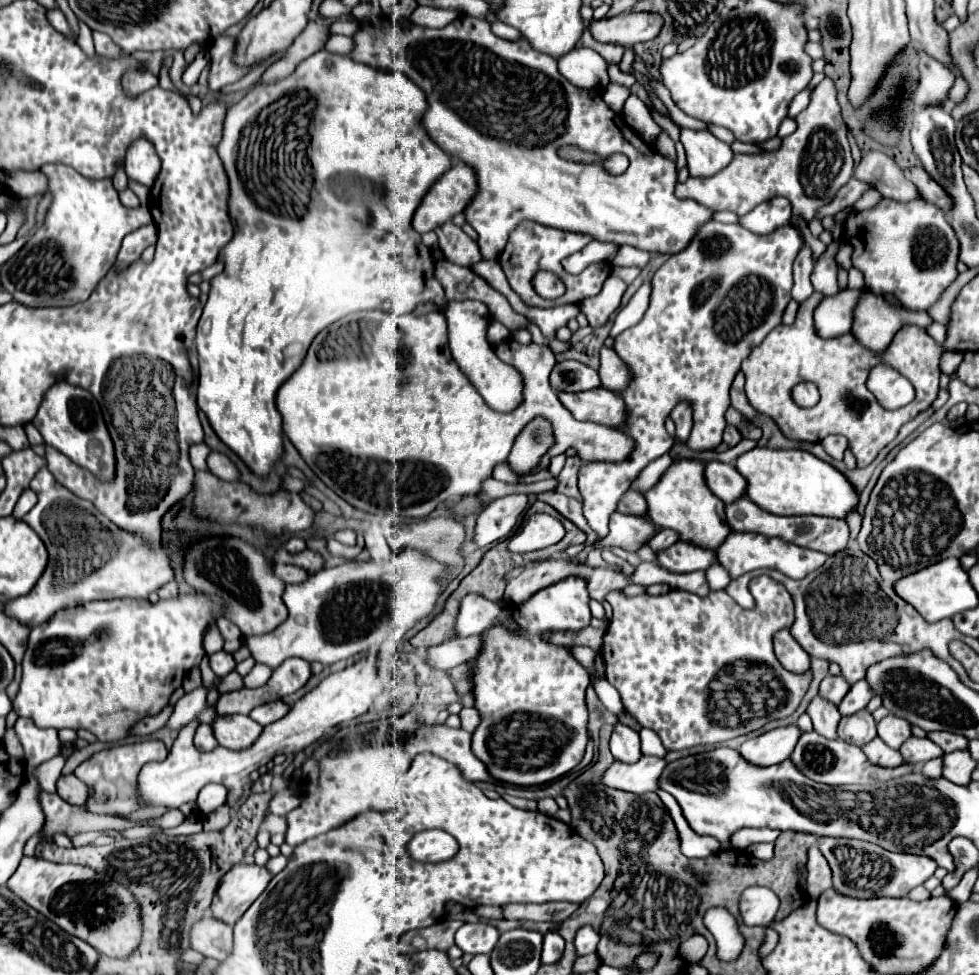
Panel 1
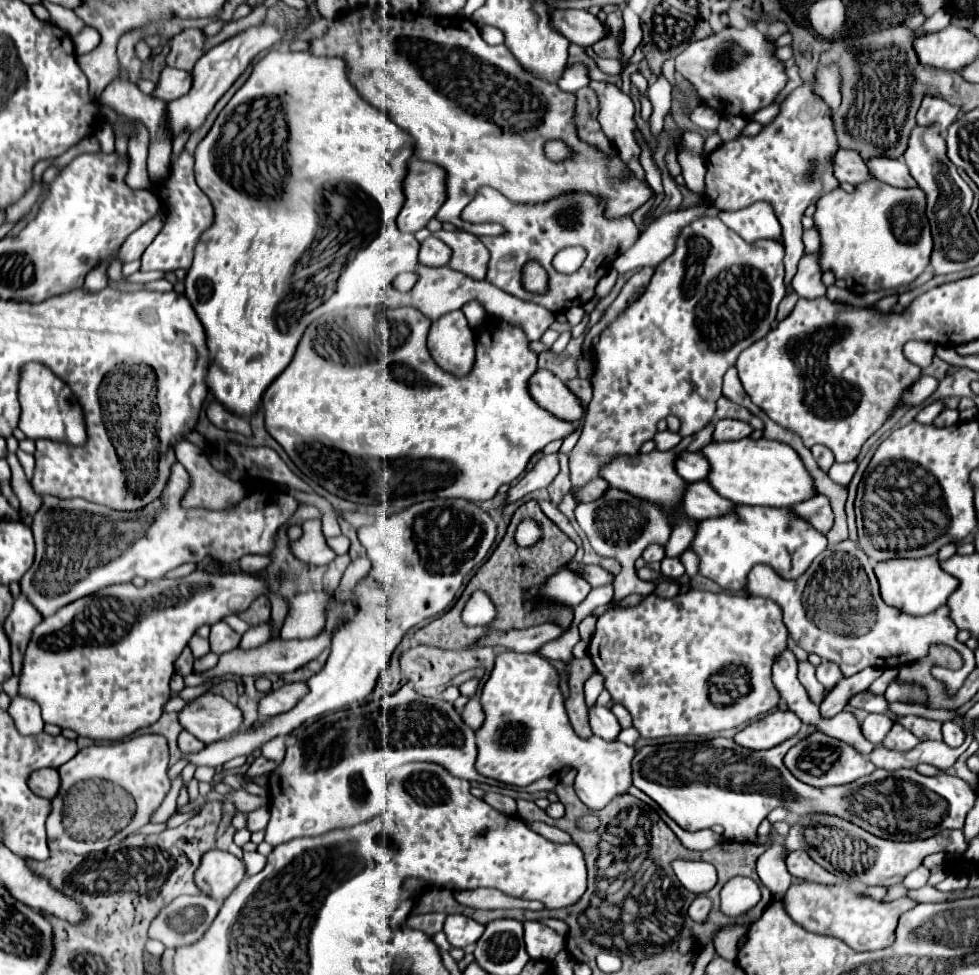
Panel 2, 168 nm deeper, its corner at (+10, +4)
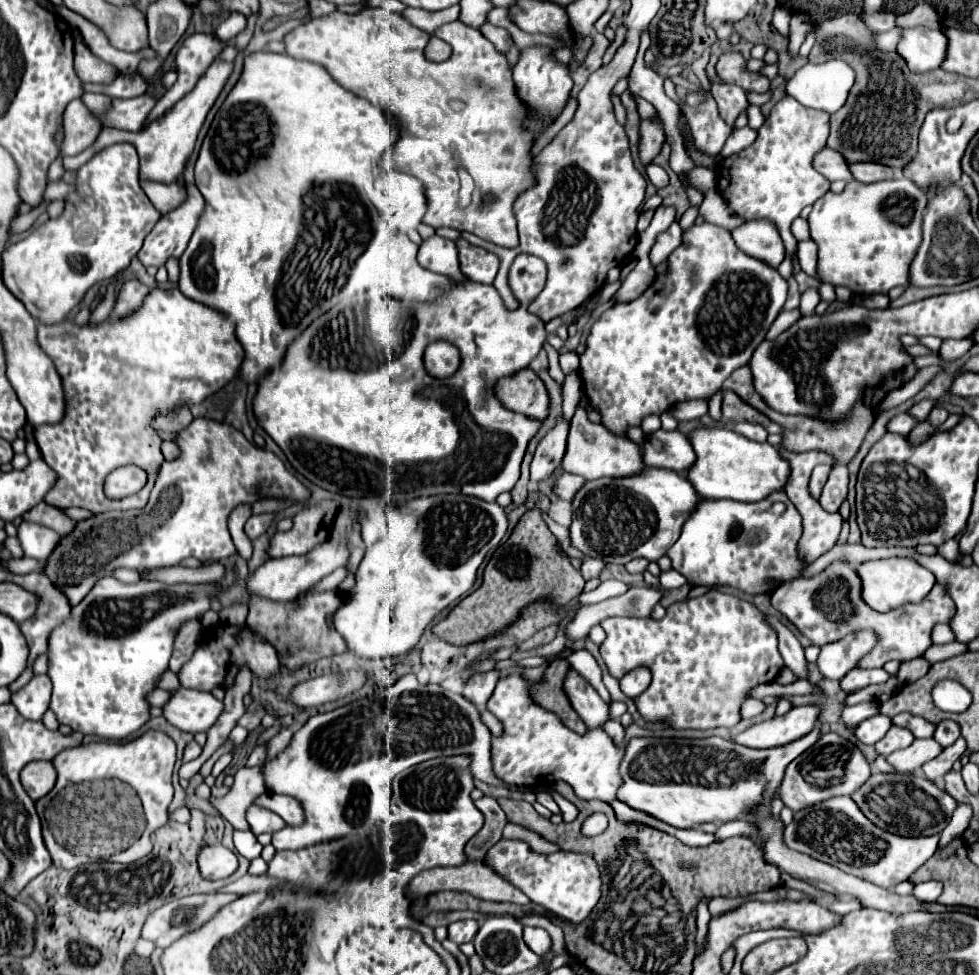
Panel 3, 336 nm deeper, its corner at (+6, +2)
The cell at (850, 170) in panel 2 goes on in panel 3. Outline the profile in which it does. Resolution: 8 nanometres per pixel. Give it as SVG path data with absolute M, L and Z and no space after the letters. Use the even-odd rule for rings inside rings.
M821 148L815 156L813 156L813 168L823 174L829 182L833 180L849 180L849 168L845 164L845 160L841 160L841 154L831 150L831 148Z

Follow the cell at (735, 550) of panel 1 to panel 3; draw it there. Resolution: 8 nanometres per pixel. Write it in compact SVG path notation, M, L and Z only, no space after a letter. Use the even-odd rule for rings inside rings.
M783 490L771 492L765 500L759 502L735 502L735 500L699 500L695 510L689 514L687 522L681 528L679 540L669 548L667 556L673 562L673 568L681 572L691 586L735 586L747 594L763 594L773 590L775 586L783 584L785 580L793 580L805 568L801 560L797 560L797 542L801 538L801 514L785 496ZM771 578L775 584L767 584L765 580Z

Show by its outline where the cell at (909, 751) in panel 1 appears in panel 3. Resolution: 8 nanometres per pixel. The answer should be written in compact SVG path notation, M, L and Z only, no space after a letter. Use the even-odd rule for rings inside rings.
M891 726L889 732L875 744L875 750L877 754L881 756L889 756L891 752L895 750L901 750L901 748L907 748L911 742L913 742L913 734L901 726Z

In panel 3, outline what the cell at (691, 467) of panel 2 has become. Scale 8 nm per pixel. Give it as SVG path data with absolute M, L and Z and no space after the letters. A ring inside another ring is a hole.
M663 428L645 434L645 440L641 444L641 454L645 466L671 468L675 472L687 472L689 464L693 464L695 460L695 452L691 448L689 438L679 430L667 432Z

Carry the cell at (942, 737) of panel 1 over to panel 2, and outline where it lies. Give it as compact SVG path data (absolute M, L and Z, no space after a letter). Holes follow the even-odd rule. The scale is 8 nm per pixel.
M903 716L899 718L899 724L905 726L909 732L913 732L919 740L943 740L941 734L941 722L937 720L927 720L919 716Z

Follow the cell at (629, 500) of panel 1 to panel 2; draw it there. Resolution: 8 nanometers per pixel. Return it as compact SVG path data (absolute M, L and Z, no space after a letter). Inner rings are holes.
M597 478L597 482L589 482L589 486L585 490L581 490L581 502L599 500L609 488L611 488L609 482L605 482L603 478Z

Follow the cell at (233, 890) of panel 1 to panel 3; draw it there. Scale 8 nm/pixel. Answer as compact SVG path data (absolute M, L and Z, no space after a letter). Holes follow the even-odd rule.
M203 846L197 854L199 872L207 880L221 880L237 870L237 856L225 846Z

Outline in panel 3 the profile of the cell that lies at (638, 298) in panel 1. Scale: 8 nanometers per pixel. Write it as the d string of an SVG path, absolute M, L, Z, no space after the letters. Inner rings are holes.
M575 351L567 352L559 356L559 364L565 375L576 372L579 368L579 355Z

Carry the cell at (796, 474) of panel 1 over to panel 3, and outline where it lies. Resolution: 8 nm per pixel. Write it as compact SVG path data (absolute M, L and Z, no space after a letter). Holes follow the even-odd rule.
M695 428L689 434L695 450L695 464L685 472L697 494L707 500L729 498L737 502L757 502L769 496L769 492L783 490L789 476L789 464L779 456L779 450L771 444L753 442L733 430L725 428Z

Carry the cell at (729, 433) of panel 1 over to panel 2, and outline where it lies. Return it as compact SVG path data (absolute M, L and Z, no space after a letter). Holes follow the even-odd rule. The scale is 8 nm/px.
M717 420L715 430L713 430L713 440L715 442L725 442L725 440L741 440L749 436L753 430L749 424L741 420Z

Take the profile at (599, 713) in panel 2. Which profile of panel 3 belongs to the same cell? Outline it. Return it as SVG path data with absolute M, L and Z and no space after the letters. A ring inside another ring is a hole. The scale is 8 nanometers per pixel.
M569 668L563 680L563 690L587 728L599 728L609 718L609 706L601 700L597 690L573 668Z

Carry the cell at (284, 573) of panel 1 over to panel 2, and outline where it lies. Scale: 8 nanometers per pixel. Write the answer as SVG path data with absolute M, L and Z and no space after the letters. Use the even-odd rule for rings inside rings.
M243 556L239 560L239 564L241 564L243 572L261 572L261 570L269 568L271 558L269 556Z

